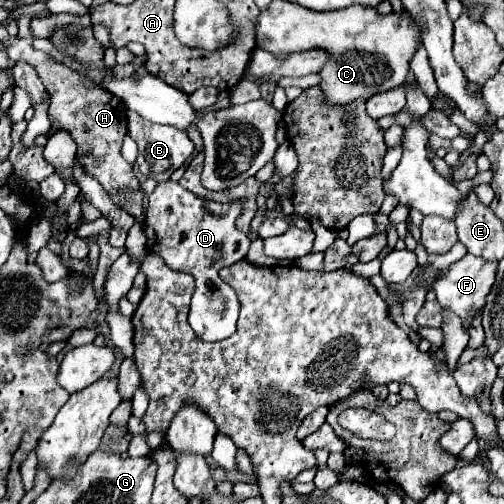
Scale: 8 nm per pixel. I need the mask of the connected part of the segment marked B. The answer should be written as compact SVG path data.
M127 112L127 128L129 128L129 136L133 138L138 147L136 164L141 170L141 174L145 174L147 178L155 178L155 180L159 176L161 180L157 180L157 182L169 180L171 174L177 168L181 168L195 150L195 144L189 140L189 136L183 130L177 130L173 126L153 124L135 112Z

